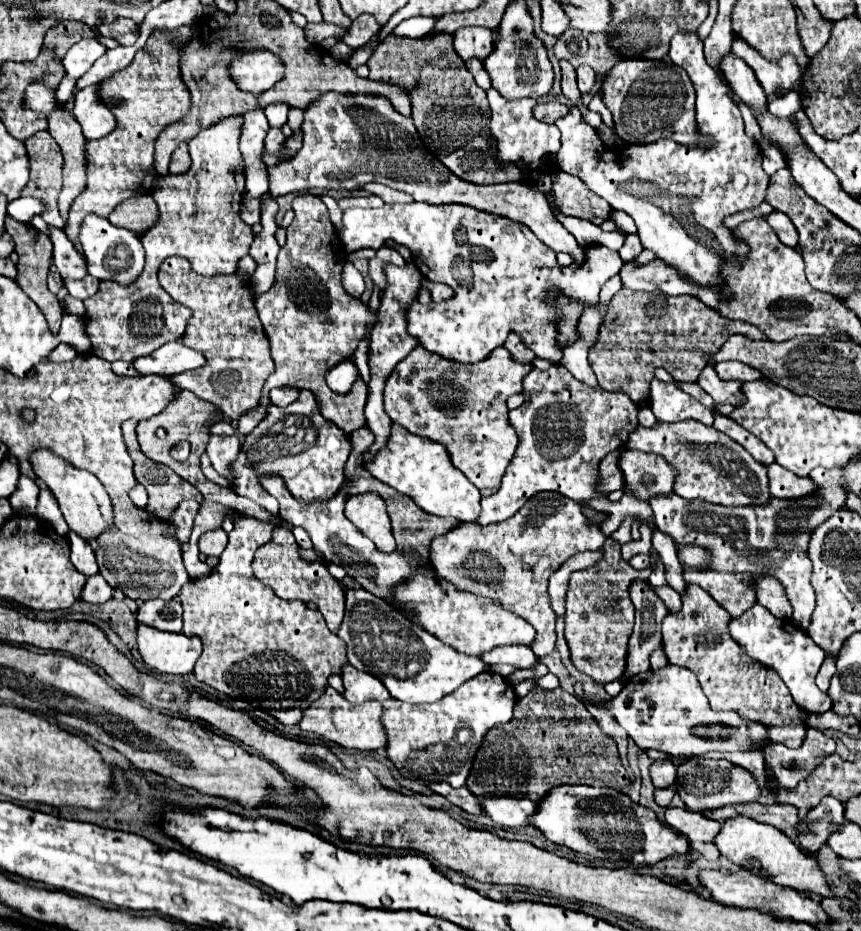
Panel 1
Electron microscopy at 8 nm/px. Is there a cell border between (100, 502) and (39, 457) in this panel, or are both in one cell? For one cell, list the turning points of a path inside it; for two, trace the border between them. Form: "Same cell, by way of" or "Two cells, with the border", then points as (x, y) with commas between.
Same cell, by way of (97, 491), (63, 485)

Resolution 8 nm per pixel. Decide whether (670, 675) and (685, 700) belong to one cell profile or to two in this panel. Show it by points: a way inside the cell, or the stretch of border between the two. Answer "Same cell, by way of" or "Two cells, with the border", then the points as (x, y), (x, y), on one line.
Same cell, by way of (680, 688)

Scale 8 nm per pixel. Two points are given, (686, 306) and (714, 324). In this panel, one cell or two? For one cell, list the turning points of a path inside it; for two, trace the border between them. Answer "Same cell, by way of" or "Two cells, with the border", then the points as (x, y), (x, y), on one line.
Same cell, by way of (703, 315)

